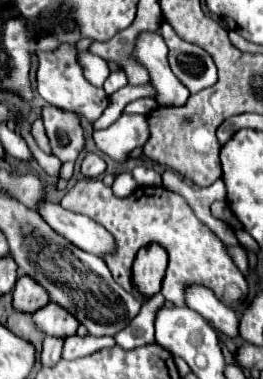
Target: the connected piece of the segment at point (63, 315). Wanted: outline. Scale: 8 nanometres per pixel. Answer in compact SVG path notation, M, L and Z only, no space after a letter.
M49 303L49 305L41 307L37 313L33 313L33 323L41 333L59 335L59 339L75 335L77 327L79 327L77 319L55 303Z

